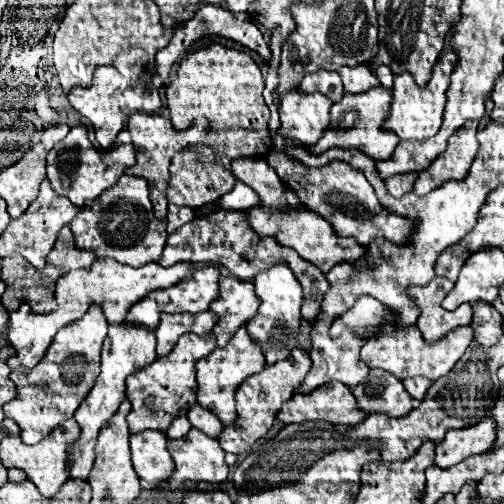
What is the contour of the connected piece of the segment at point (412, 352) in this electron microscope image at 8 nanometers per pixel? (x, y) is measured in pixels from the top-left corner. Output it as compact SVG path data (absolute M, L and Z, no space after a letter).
M370 295L358 297L356 303L332 323L330 337L340 337L340 333L344 329L352 331L356 337L360 337L364 341L360 359L366 363L366 367L390 371L400 381L404 381L408 377L416 377L416 375L426 377L430 381L444 377L456 365L456 361L464 355L468 345L472 343L472 329L468 325L456 327L450 333L446 333L442 339L428 343L422 337L418 325L406 325L406 327L398 325L396 313L392 313L390 307L382 305L378 299L374 299Z

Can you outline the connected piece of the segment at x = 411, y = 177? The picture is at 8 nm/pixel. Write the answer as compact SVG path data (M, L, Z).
M402 173L396 177L388 177L384 183L386 183L386 189L392 197L402 197L412 191L412 185L416 179L418 179L418 173Z

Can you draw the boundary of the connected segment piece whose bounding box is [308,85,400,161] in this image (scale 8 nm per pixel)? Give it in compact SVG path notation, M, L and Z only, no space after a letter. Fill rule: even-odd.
M382 85L368 89L364 93L344 93L342 101L332 105L332 119L330 119L330 127L326 129L324 137L312 147L308 147L312 153L324 153L330 147L344 147L344 149L358 149L362 153L366 153L368 157L376 159L376 161L384 161L388 157L392 157L396 145L398 145L398 137L396 133L390 133L386 129L382 129L384 121L390 117L390 107L392 107L392 89L386 89Z

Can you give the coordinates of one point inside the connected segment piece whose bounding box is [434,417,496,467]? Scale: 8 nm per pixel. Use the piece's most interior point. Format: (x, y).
(458, 444)

